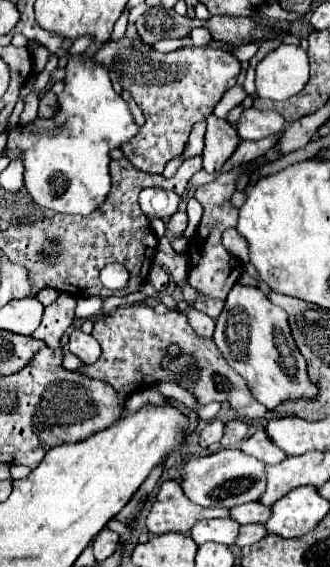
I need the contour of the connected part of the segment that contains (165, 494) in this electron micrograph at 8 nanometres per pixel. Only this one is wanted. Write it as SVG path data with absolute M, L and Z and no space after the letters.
M177 480L161 484L157 500L147 514L147 530L151 534L181 532L187 534L199 520L229 518L229 508L203 508L193 504Z

